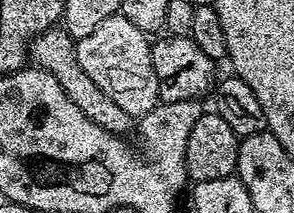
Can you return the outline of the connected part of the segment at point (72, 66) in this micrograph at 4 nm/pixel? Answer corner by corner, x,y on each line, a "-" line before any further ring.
56,27
40,35
30,48
30,56
36,66
40,67
41,70
51,72
56,77
56,80
62,85
64,92
67,93
67,97
70,97
71,101
79,109
83,110
84,115
89,117
91,121
94,121
95,124
100,125
102,129
111,132
115,136
123,137
127,135
127,132
130,131
133,123
135,123
134,116
124,112
83,71
83,67
79,65
77,57
76,42
64,31
64,28

